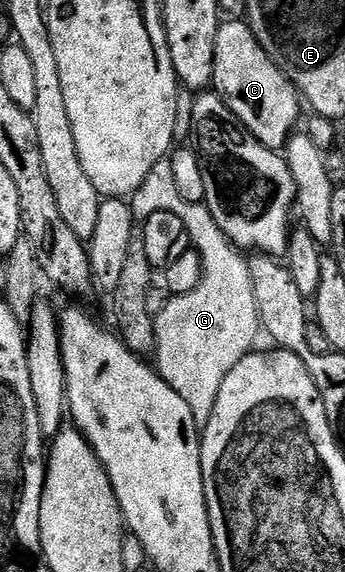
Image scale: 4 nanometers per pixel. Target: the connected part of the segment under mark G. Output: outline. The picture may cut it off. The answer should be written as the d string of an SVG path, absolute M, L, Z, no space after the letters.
M170 159L159 161L149 171L145 183L129 198L136 222L147 221L150 215L169 211L185 223L193 234L193 248L203 264L201 283L188 293L174 294L155 318L154 364L160 377L189 403L193 419L201 427L209 423L221 383L225 375L241 363L256 348L255 340L261 337L257 315L257 303L253 299L253 282L249 279L247 257L232 245L231 240L217 227L217 219L208 211L206 204L189 203L177 191L173 179L173 163Z

